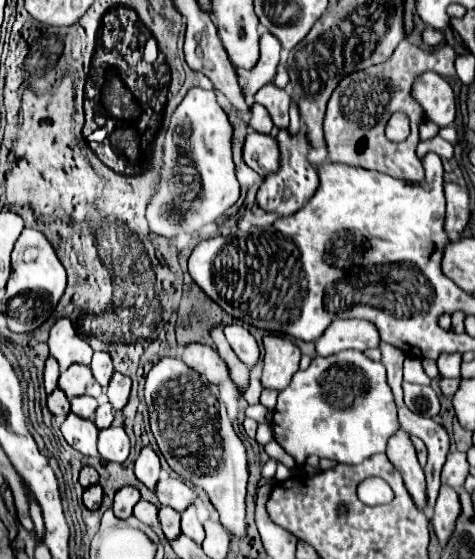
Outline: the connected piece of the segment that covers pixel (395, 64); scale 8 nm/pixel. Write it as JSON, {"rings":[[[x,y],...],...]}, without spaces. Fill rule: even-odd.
{"rings":[[[403,40],[395,52],[383,64],[375,64],[367,70],[357,70],[339,80],[333,90],[323,120],[323,136],[327,144],[327,158],[331,162],[343,162],[367,170],[385,172],[401,180],[421,180],[423,166],[415,156],[419,142],[419,124],[425,120],[425,112],[411,96],[415,78],[425,70],[445,70],[445,76],[455,76],[455,52],[449,44],[435,48],[433,52],[421,50]],[[393,112],[405,112],[411,120],[411,134],[403,142],[391,142],[385,138],[385,124]]]}

